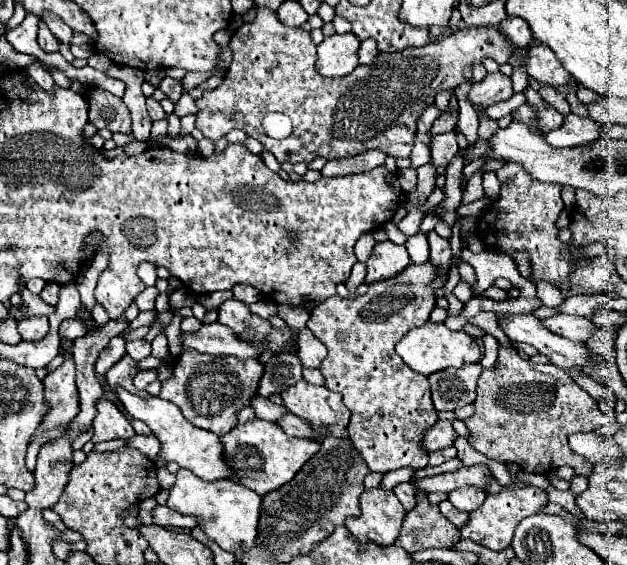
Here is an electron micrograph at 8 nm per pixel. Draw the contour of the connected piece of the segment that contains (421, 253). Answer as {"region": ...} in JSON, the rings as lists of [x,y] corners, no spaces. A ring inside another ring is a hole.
{"region":[[[417,233],[417,235],[407,237],[405,247],[407,247],[407,251],[411,253],[411,261],[413,261],[413,263],[423,263],[423,261],[427,261],[429,243],[427,243],[427,237],[425,237],[423,233]]]}

